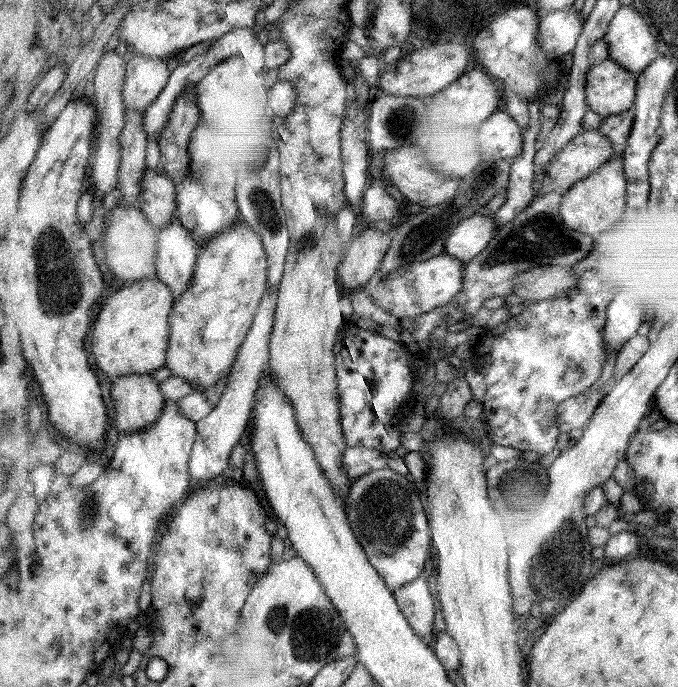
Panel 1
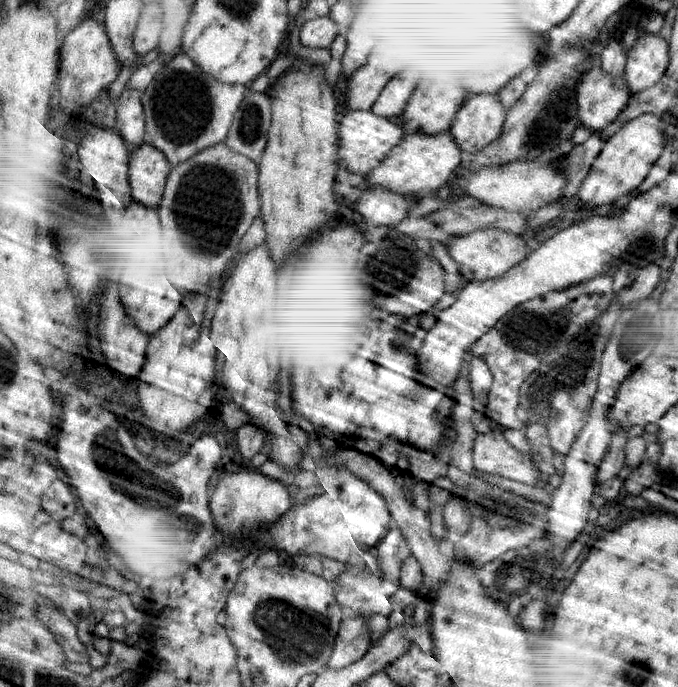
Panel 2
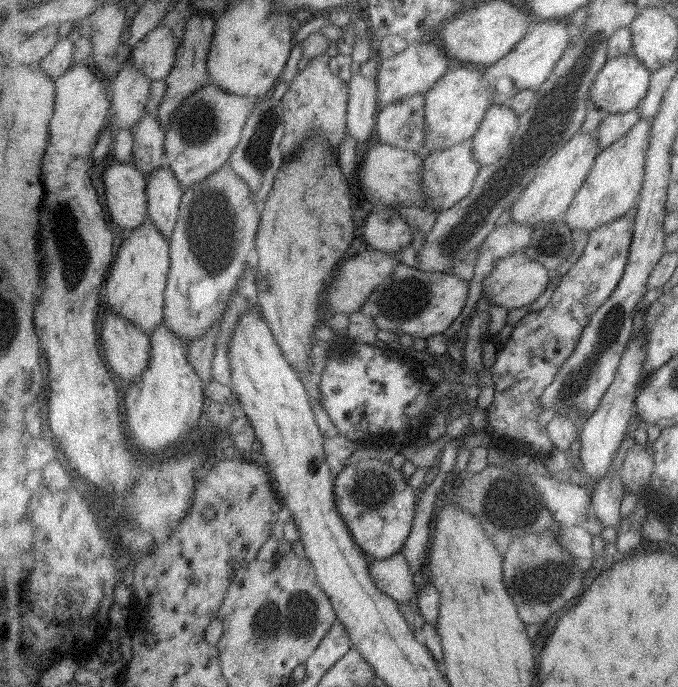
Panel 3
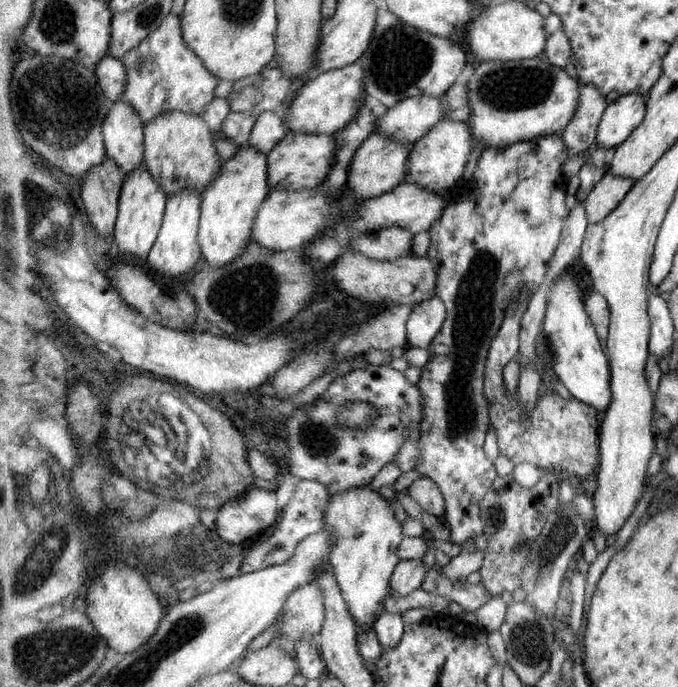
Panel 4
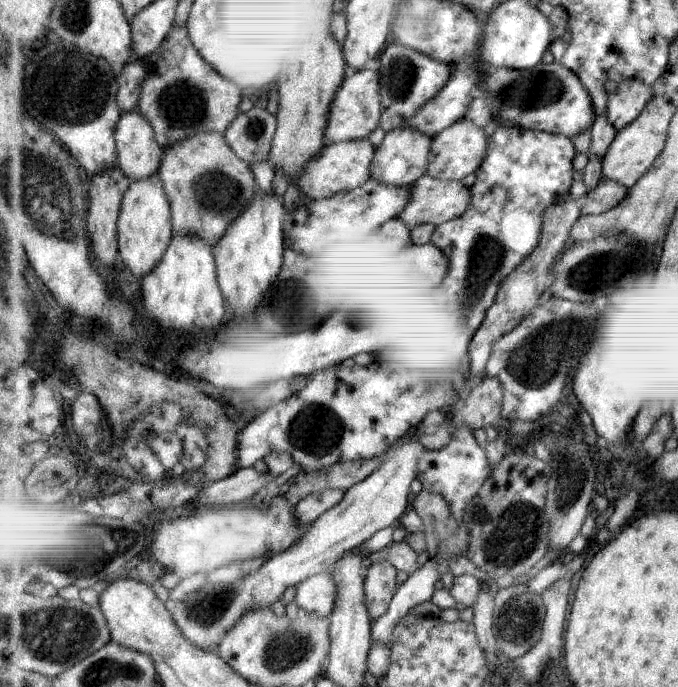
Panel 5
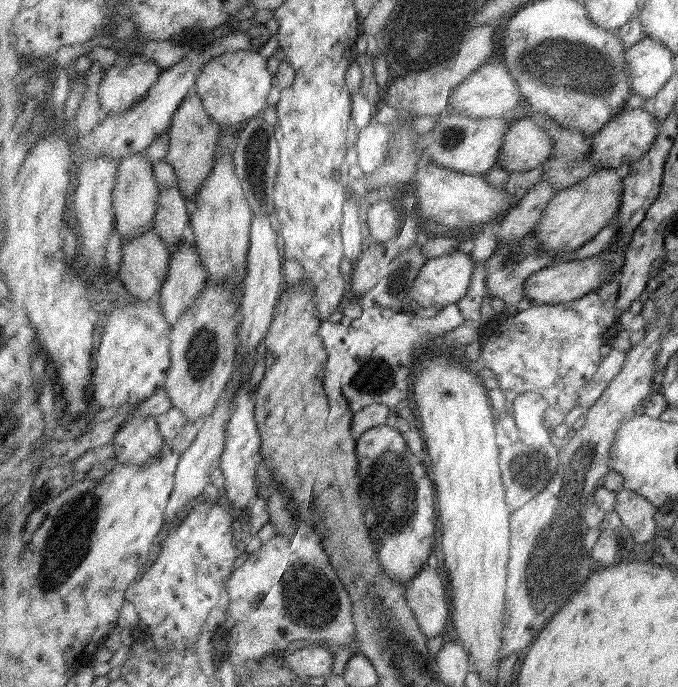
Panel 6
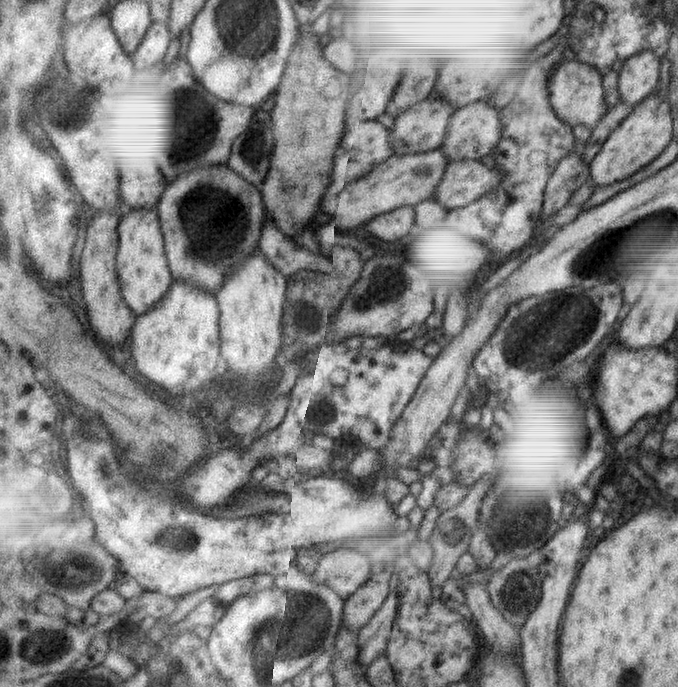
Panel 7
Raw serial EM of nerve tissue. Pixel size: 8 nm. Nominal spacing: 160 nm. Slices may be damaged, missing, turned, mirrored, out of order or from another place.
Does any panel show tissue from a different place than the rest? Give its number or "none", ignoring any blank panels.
none

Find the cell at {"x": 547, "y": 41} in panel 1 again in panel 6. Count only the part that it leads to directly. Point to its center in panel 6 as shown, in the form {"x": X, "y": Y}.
{"x": 612, "y": 6}

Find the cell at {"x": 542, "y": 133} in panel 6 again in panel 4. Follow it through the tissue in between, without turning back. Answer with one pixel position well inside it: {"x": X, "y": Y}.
{"x": 440, "y": 162}

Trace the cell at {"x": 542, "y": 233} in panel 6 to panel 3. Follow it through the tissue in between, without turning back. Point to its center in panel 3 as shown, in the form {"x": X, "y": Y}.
{"x": 616, "y": 185}

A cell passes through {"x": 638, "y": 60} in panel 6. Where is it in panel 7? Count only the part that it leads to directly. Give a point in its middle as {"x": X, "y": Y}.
{"x": 578, "y": 91}

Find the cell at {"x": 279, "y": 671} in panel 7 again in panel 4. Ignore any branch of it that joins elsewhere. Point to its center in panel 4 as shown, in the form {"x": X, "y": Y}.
{"x": 269, "y": 668}

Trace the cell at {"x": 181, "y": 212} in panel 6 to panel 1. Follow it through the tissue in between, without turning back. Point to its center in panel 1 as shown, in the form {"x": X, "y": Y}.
{"x": 159, "y": 189}

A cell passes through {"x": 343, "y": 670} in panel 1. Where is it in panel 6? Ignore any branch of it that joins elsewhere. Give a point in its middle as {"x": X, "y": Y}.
{"x": 311, "y": 664}

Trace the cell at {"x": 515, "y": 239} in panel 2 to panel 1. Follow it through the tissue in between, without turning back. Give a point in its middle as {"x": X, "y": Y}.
{"x": 545, "y": 283}

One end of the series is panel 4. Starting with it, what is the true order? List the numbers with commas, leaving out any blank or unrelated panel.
4, 5, 7, 2, 3, 1, 6

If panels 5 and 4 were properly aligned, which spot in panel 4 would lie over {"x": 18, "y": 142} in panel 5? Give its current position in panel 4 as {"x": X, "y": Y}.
{"x": 15, "y": 168}

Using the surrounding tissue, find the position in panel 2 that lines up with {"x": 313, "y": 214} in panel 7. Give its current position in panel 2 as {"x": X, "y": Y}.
{"x": 305, "y": 177}

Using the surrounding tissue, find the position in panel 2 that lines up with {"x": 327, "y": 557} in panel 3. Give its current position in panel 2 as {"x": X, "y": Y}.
{"x": 330, "y": 565}

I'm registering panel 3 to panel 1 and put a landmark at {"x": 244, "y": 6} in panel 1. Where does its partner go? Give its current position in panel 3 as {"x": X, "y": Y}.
{"x": 270, "y": 9}

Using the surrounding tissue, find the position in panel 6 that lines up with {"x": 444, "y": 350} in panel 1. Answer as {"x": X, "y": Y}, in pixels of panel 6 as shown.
{"x": 445, "y": 345}

